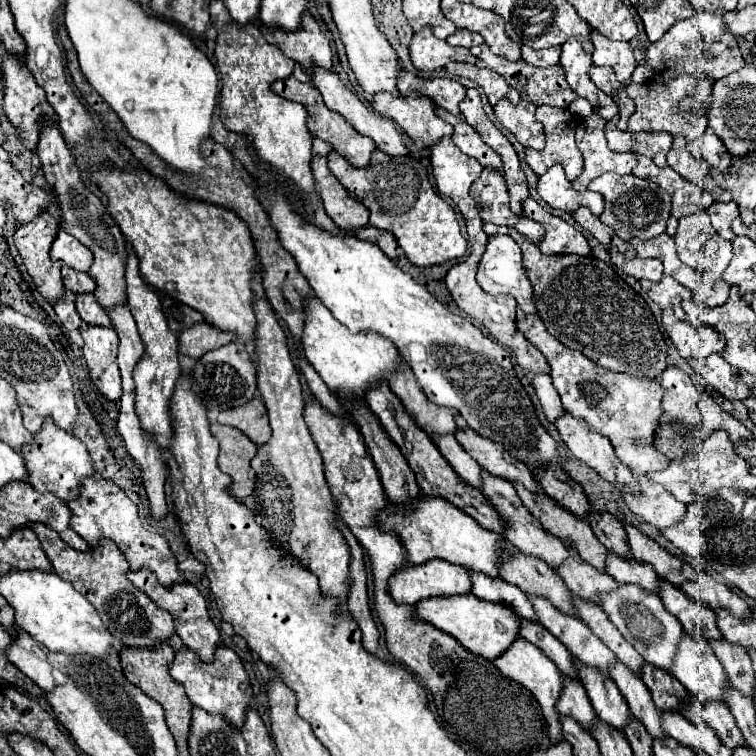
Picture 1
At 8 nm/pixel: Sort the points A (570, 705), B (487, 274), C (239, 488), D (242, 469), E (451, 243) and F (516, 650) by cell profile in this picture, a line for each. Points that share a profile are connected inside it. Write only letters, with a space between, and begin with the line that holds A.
A
B
C D
E
F

